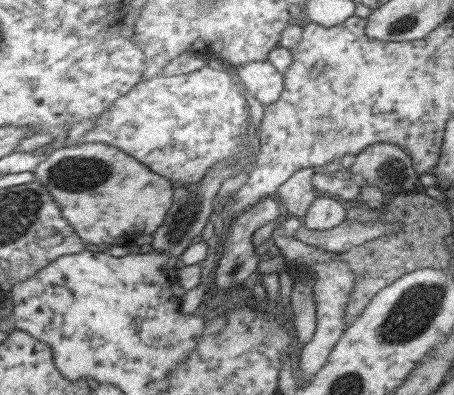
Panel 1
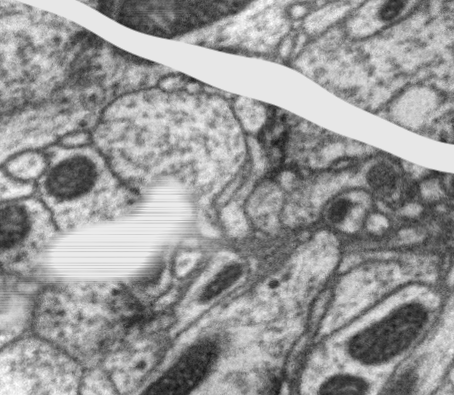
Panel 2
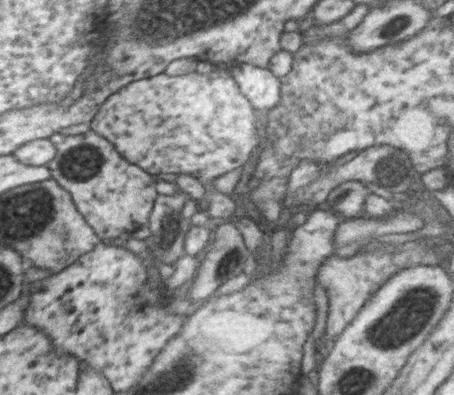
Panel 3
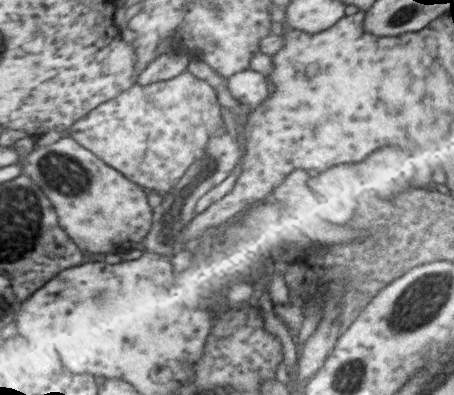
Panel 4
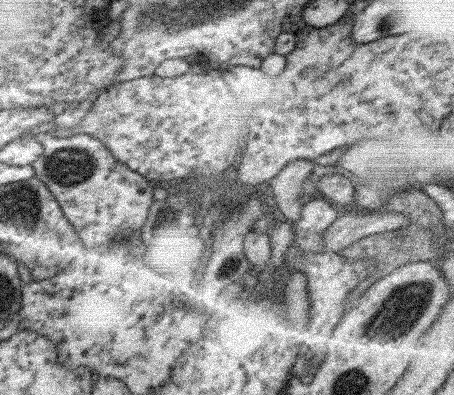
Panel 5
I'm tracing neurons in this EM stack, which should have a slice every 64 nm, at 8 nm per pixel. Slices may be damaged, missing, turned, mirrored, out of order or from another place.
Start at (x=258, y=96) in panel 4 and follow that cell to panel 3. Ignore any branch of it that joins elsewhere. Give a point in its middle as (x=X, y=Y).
(x=261, y=87)

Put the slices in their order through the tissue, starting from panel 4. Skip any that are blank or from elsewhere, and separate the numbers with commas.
4, 1, 5, 3, 2

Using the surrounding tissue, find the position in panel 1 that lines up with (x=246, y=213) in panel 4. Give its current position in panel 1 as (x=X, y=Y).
(x=257, y=207)

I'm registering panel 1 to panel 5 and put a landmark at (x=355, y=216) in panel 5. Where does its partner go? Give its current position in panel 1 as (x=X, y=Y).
(x=361, y=218)

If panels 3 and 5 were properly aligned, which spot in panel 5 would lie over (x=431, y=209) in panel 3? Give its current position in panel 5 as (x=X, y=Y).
(x=423, y=205)

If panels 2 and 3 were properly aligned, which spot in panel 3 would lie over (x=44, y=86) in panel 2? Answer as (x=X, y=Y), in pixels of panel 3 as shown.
(x=44, y=84)

